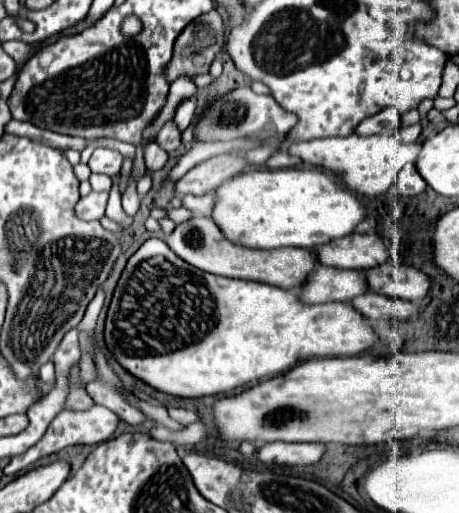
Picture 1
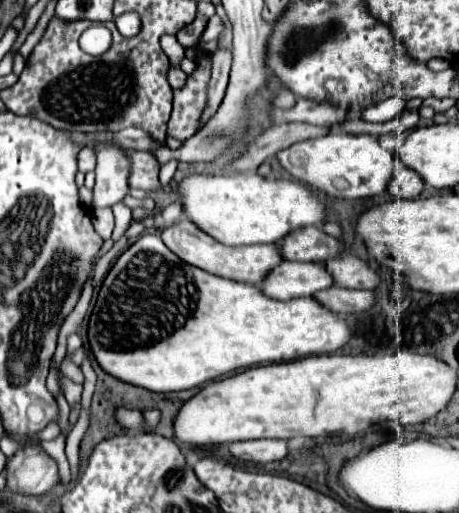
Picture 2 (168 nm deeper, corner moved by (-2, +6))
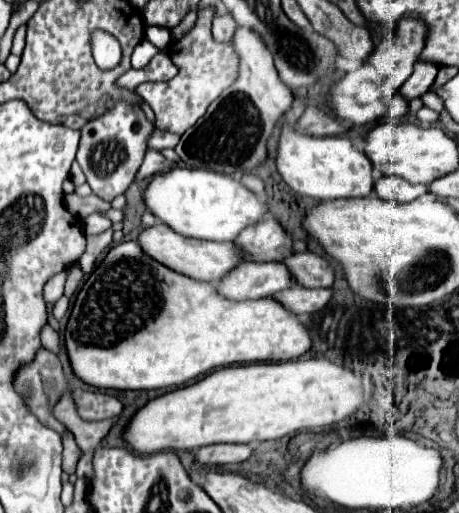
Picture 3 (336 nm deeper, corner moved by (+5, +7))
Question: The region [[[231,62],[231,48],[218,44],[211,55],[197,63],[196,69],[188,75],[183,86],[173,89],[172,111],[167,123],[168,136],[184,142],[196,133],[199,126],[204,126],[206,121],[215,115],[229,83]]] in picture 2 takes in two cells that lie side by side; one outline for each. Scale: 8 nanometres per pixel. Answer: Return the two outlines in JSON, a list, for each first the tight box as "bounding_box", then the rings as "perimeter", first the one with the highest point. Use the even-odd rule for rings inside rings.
[{"bounding_box":[200,44,231,126],"perimeter":[[[218,44],[210,56],[212,61],[212,74],[207,92],[208,104],[205,113],[201,117],[200,126],[204,126],[206,121],[214,116],[217,109],[219,109],[220,103],[224,99],[231,71],[231,48]]]},{"bounding_box":[167,55,211,142],"perimeter":[[[209,55],[197,63],[182,87],[173,89],[172,111],[167,123],[168,136],[184,142],[199,129],[201,117],[207,109],[211,74]]]}]

